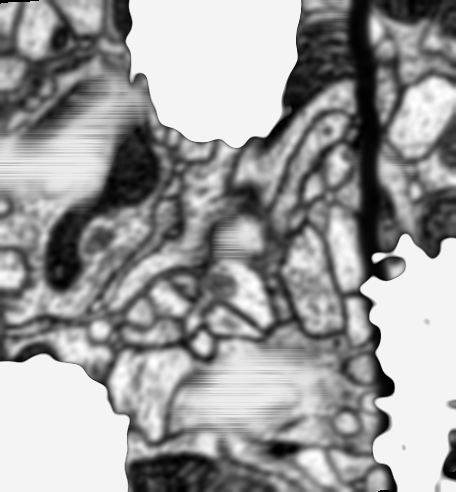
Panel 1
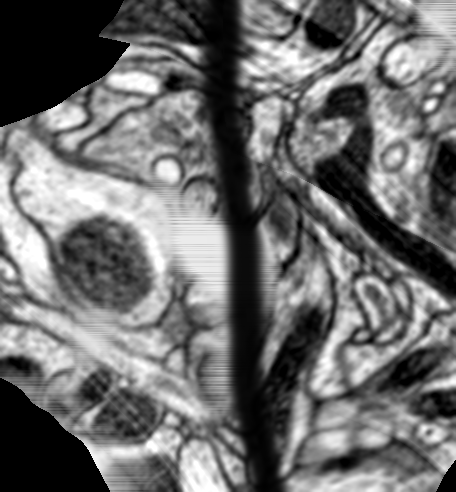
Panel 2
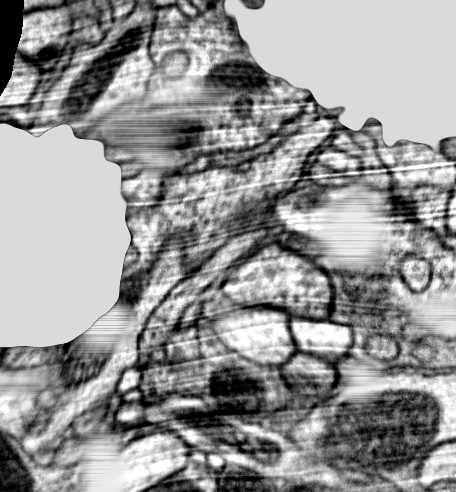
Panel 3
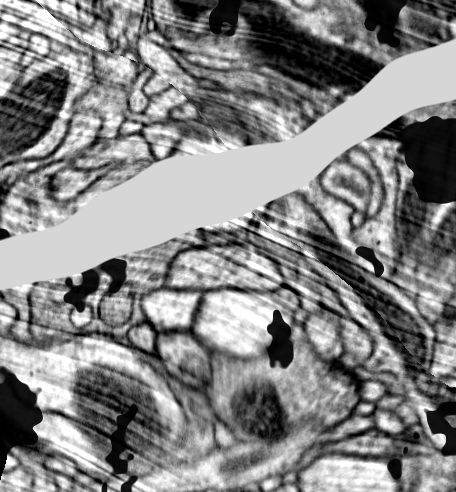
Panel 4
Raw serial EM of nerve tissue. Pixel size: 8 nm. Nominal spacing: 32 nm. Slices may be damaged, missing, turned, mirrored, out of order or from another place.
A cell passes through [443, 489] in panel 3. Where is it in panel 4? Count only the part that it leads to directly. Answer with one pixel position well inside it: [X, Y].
[55, 463]

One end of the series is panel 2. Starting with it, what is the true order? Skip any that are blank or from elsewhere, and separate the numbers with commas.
2, 4, 1, 3

